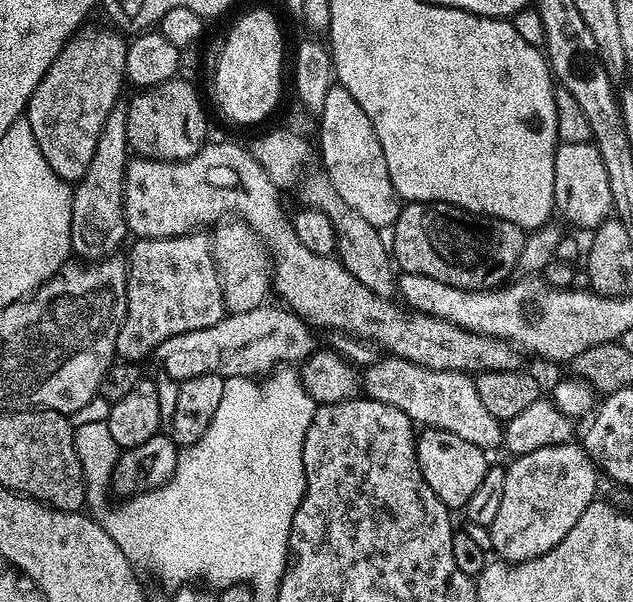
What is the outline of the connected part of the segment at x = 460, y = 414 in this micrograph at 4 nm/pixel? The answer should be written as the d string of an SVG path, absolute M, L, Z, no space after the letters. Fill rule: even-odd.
M398 356L382 357L363 372L363 392L368 399L387 402L403 410L414 425L447 430L486 450L502 447L502 421L496 420L483 407L483 402L479 402L477 381L470 373L431 370Z

